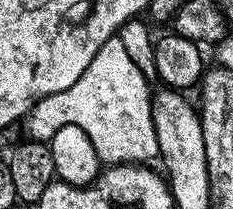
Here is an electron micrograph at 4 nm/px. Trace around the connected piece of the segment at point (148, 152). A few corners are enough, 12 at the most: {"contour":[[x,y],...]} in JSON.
{"contour":[[113,38],[26,135],[79,126],[104,165],[159,155],[152,85]]}

